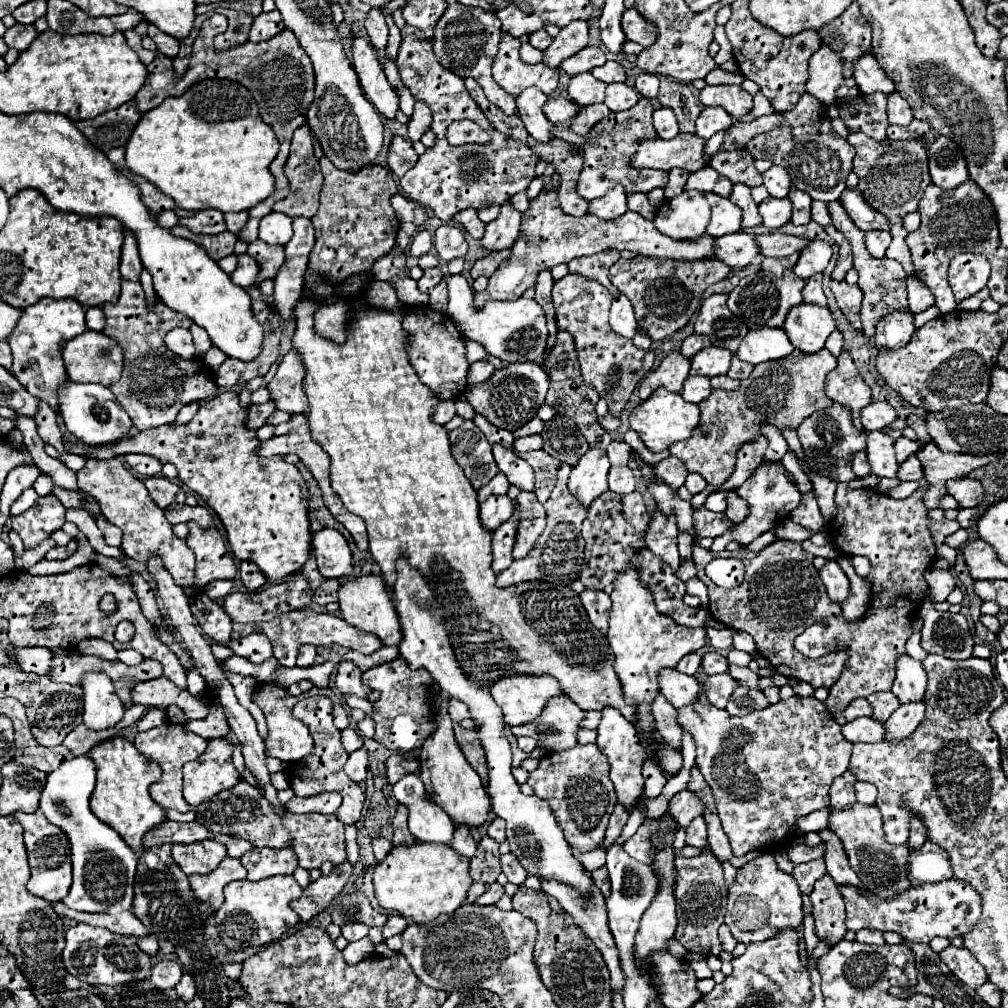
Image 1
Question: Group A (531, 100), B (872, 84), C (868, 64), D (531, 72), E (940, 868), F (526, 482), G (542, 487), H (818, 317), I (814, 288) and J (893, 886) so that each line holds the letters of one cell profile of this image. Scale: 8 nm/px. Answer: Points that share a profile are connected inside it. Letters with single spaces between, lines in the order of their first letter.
A
B C
D
E
F
G
H
I
J

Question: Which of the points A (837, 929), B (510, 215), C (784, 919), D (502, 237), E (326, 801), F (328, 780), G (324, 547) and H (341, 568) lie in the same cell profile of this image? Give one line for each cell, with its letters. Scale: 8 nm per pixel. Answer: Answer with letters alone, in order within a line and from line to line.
A
B D
C
E
F
G H

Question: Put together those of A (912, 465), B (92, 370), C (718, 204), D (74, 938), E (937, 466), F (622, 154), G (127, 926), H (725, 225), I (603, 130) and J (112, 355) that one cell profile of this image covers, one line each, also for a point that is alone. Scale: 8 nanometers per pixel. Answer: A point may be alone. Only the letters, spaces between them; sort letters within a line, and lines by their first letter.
A
B J
C H
D
E
F I
G

